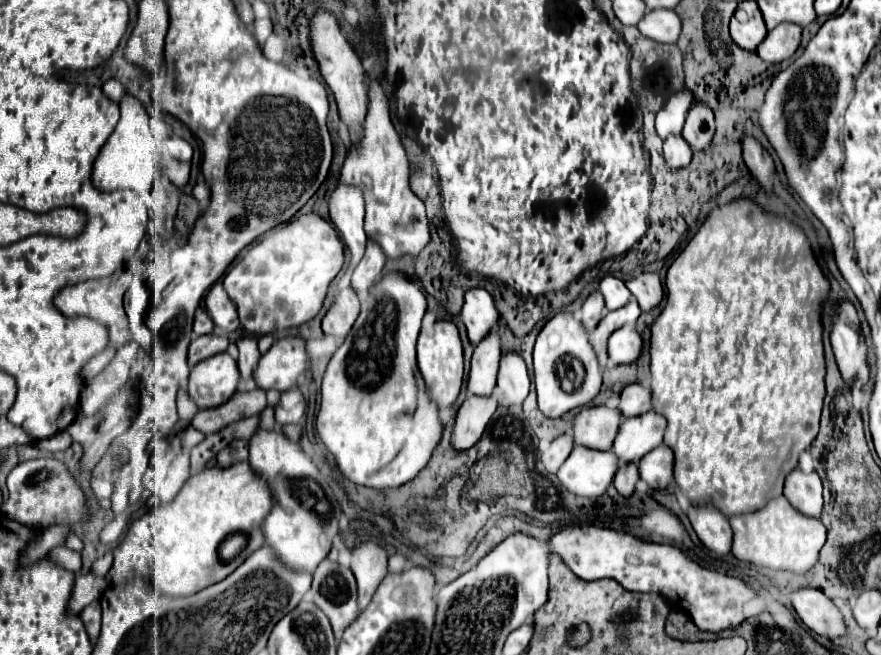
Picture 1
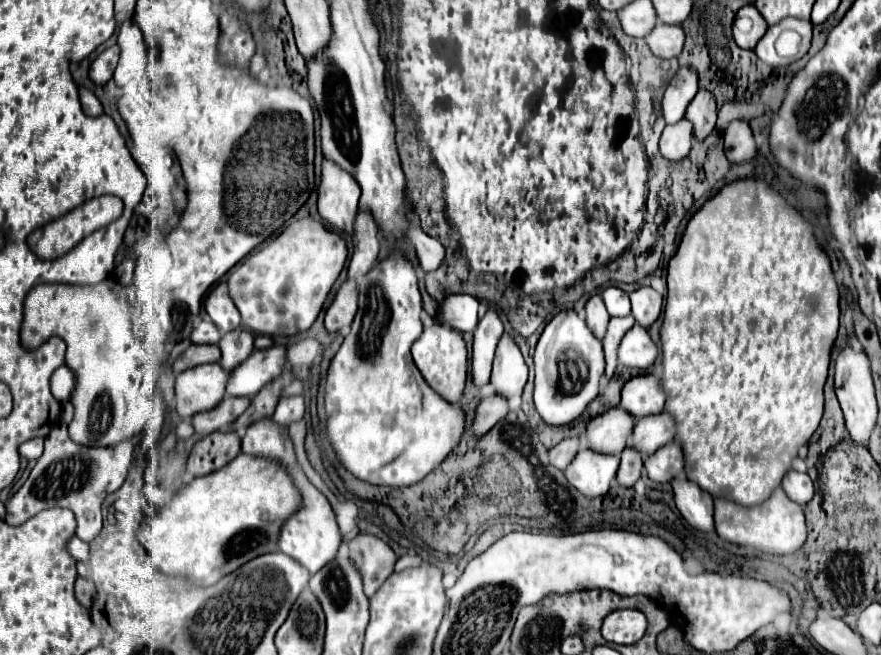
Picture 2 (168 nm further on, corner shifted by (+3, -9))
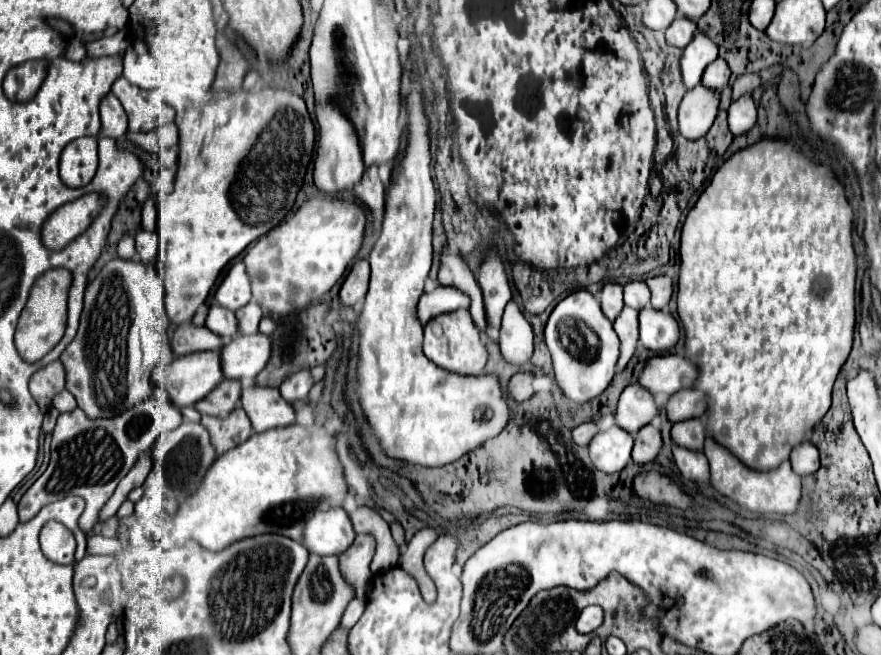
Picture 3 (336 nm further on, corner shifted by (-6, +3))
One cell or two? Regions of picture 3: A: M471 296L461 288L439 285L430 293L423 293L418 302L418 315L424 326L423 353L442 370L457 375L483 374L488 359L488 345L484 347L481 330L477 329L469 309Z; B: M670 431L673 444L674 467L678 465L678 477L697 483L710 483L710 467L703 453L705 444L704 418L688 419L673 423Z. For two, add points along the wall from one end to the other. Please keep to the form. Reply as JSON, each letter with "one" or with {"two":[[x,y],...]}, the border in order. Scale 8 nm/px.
{"A":{"two":[[468,310],[457,309],[437,314],[425,324]]},"B":{"two":[[673,446],[683,446],[702,452]]}}

